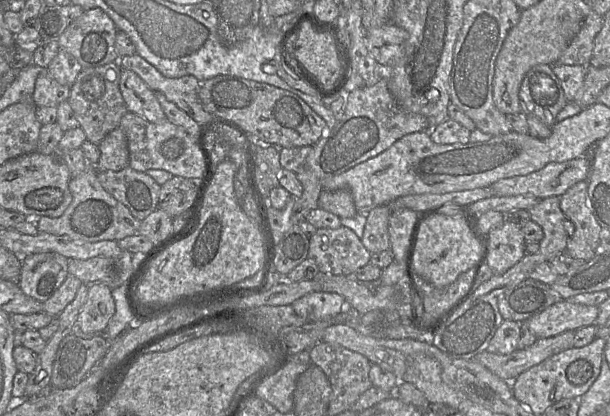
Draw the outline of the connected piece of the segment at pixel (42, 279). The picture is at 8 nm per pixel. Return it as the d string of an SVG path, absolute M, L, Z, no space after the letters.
M53 252L21 258L18 286L26 295L44 303L67 278L68 258Z

